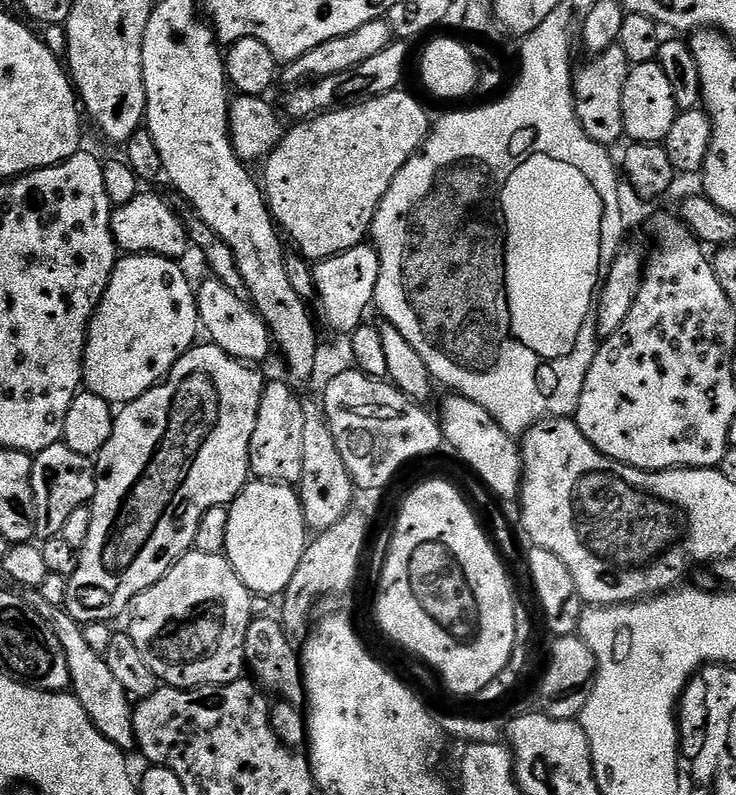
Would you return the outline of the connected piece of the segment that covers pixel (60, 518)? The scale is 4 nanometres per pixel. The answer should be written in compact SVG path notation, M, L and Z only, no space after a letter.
M63 442L35 453L32 461L34 522L36 540L43 542L61 535L74 510L91 505L96 493L96 466L89 457L70 450Z

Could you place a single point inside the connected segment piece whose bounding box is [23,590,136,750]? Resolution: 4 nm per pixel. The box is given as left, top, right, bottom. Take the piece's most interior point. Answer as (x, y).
(110, 708)

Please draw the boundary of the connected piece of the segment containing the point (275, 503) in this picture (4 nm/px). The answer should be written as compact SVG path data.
M253 479L228 508L223 555L228 557L249 592L257 597L279 597L287 593L298 566L304 563L304 554L310 548L308 536L310 529L304 521L299 491L291 484Z

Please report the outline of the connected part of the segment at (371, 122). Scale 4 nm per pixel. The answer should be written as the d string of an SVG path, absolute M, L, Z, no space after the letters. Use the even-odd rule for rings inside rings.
M404 91L387 92L361 104L337 106L331 112L293 123L293 128L289 127L280 139L280 145L263 161L262 187L272 219L307 261L329 260L365 243L378 206L386 190L390 190L390 182L394 182L398 170L406 166L410 157L423 148L430 131L428 112Z

